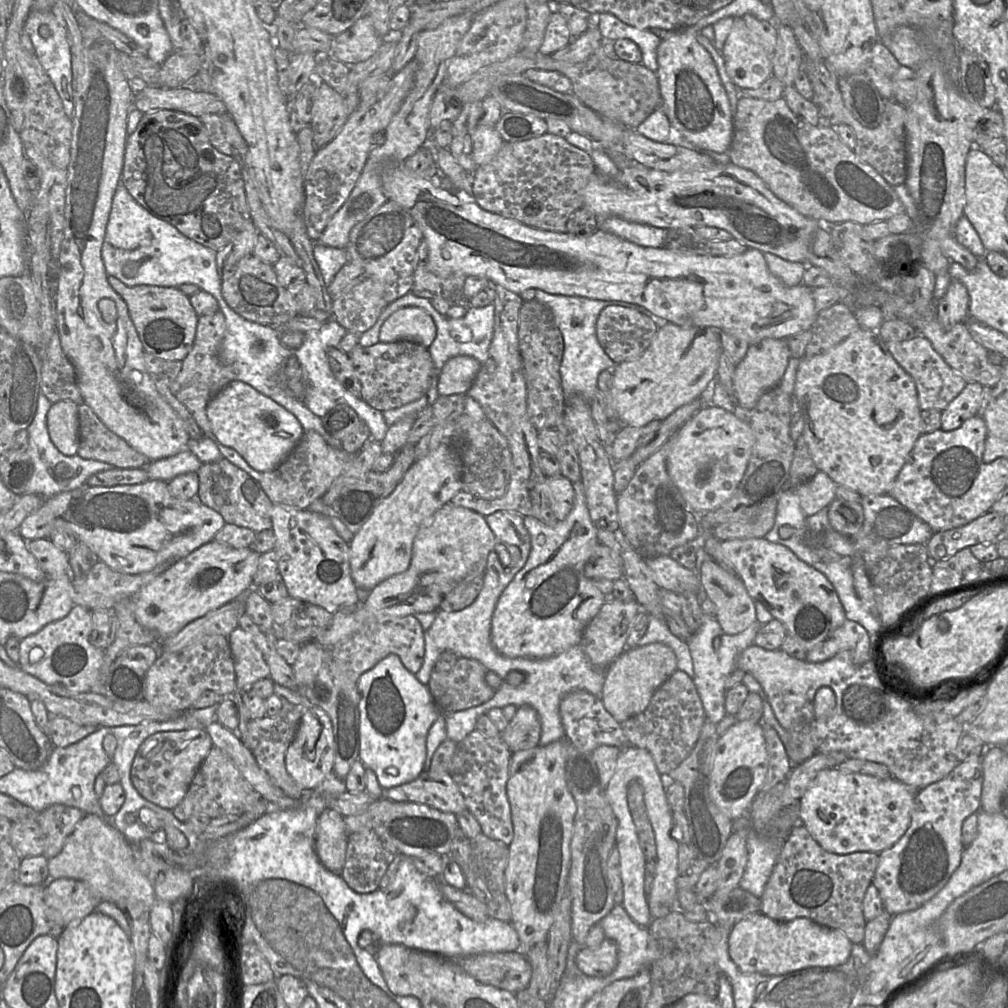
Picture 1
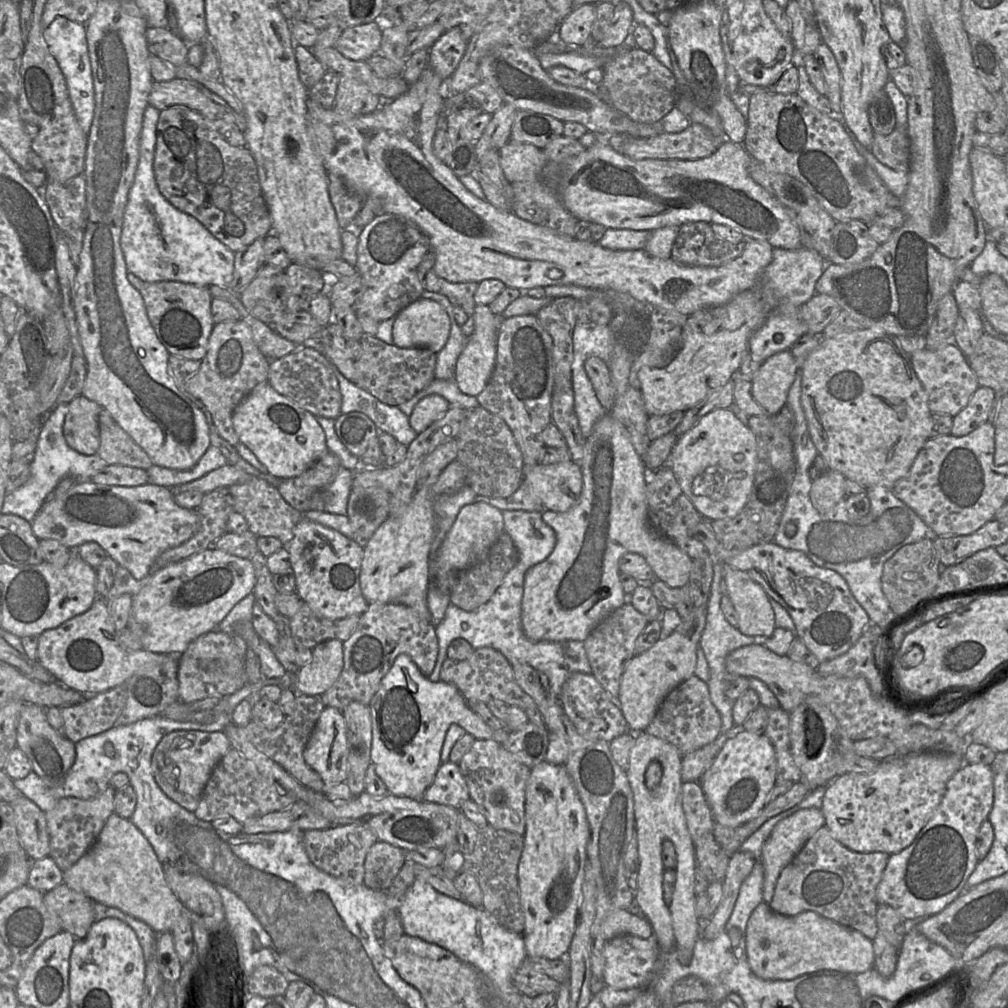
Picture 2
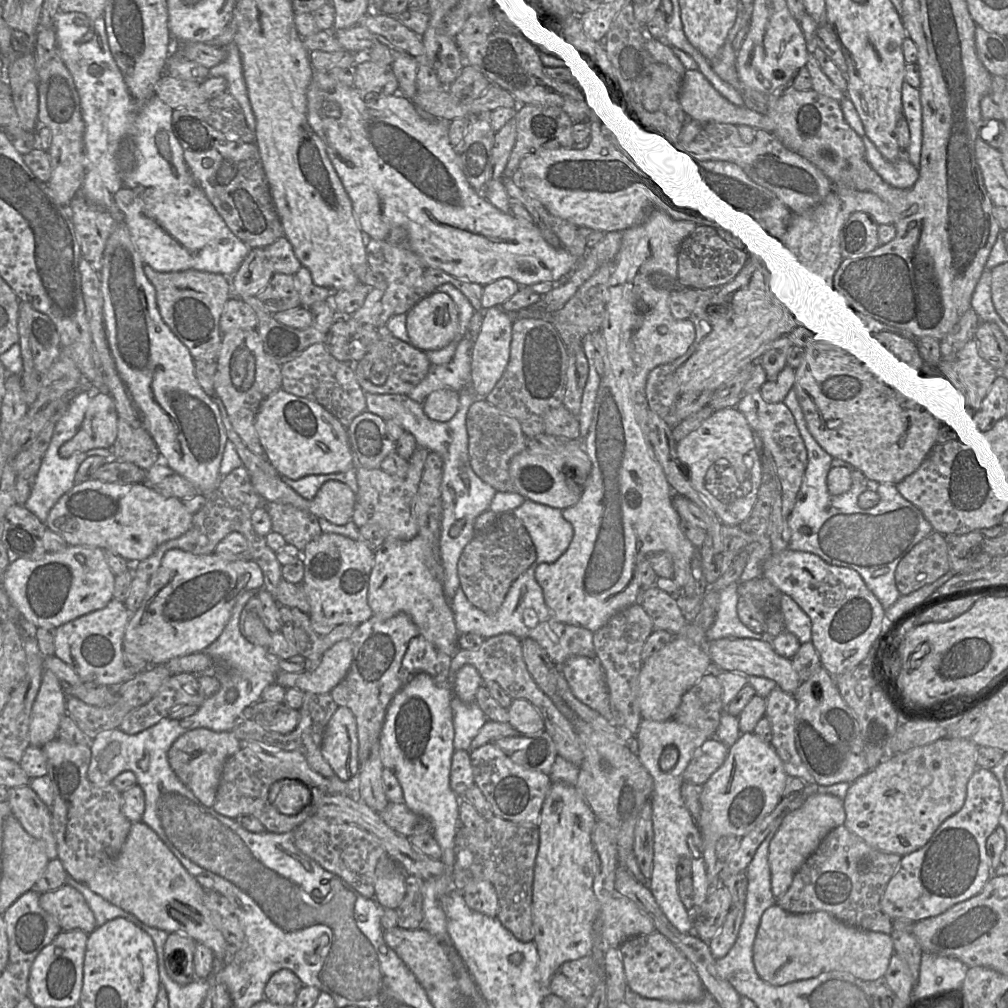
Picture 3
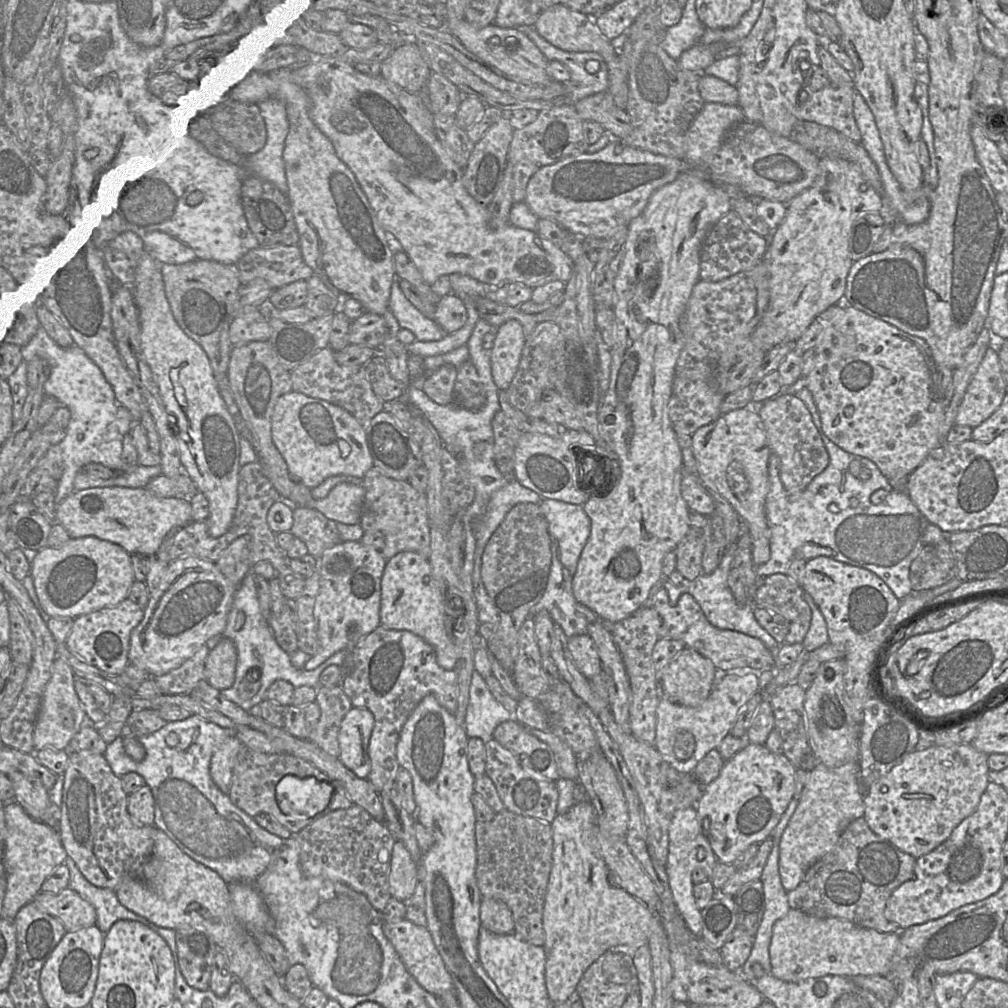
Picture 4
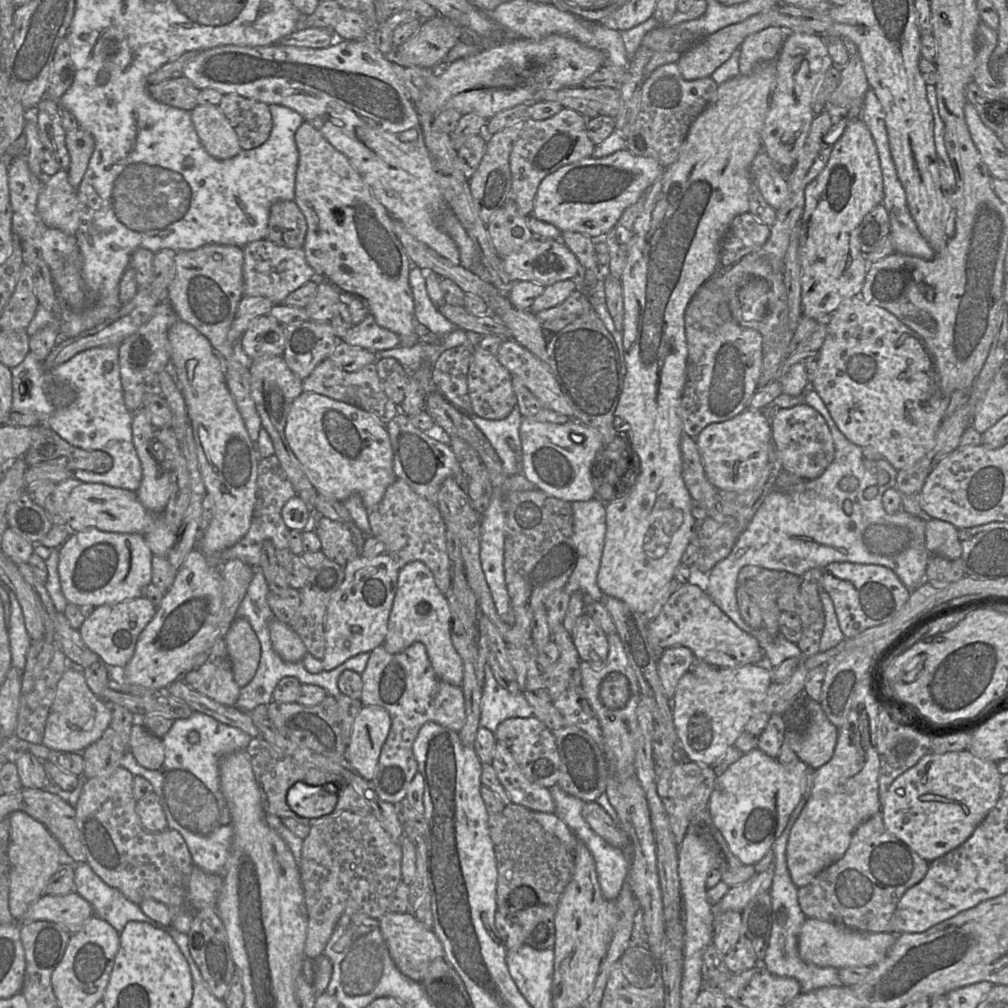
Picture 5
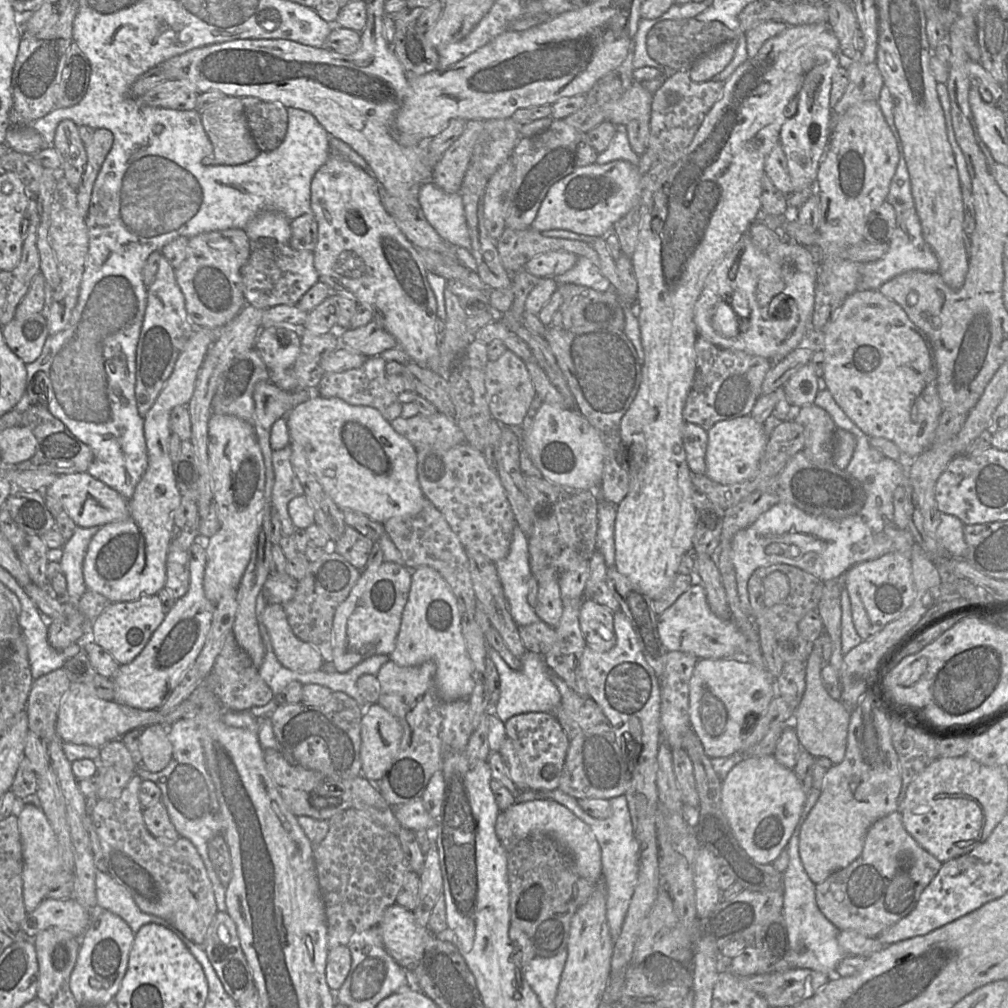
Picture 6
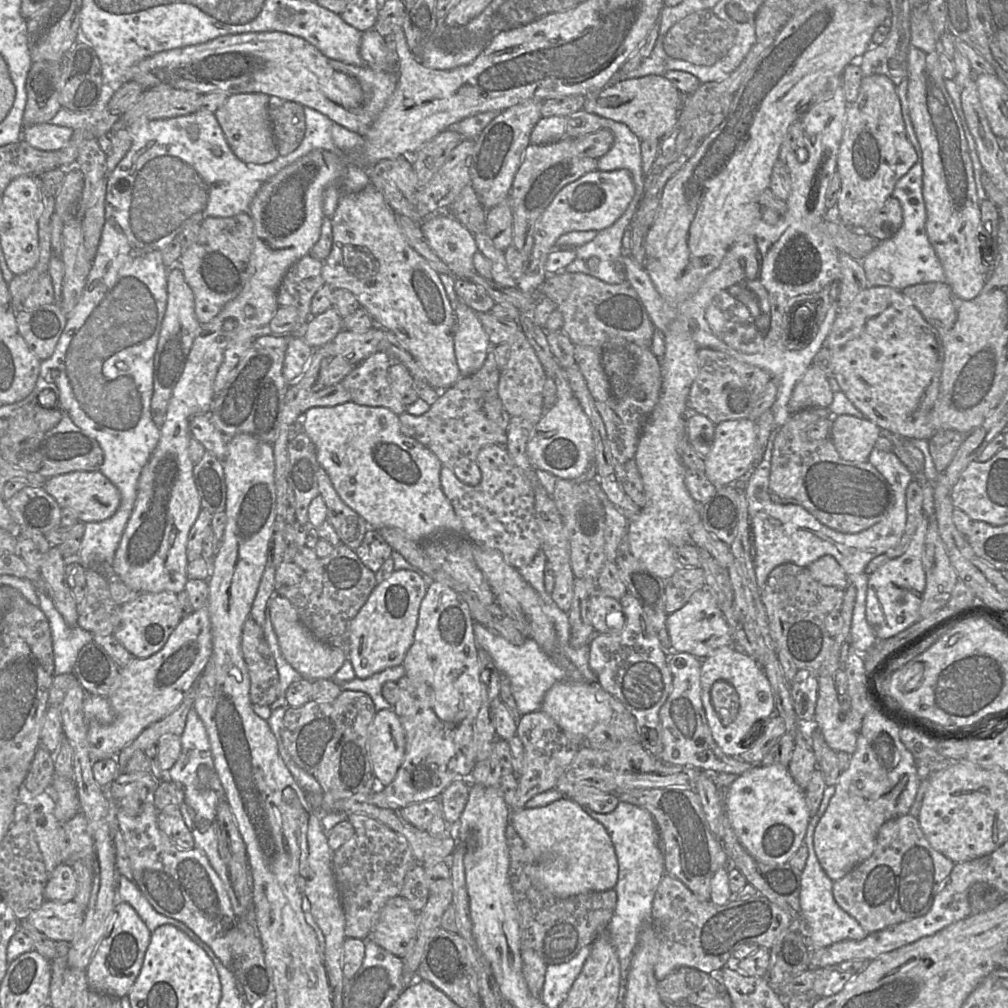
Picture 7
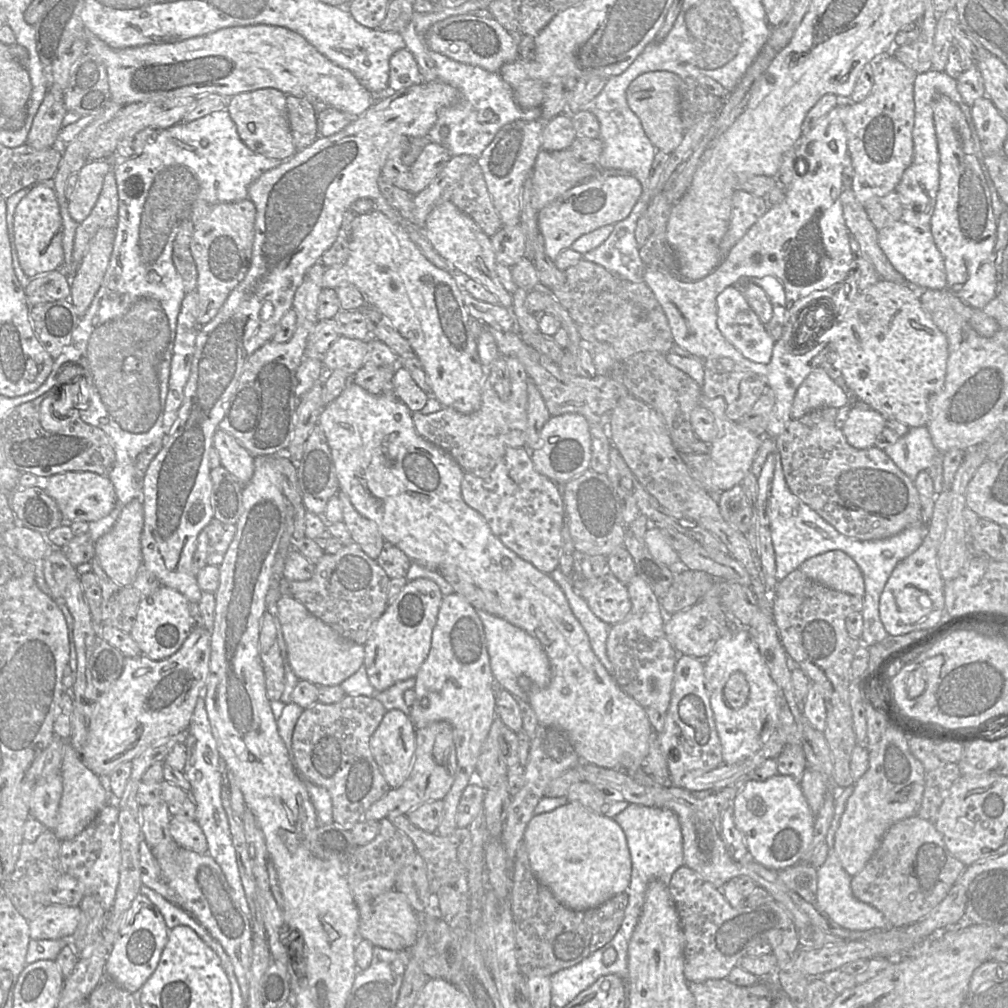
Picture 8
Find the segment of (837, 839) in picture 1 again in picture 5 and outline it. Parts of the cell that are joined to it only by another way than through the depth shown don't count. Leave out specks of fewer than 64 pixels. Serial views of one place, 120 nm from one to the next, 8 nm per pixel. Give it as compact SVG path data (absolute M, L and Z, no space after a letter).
M969 749L926 754L880 798L886 829L928 862L954 850L971 836L1002 794L997 763L979 758Z

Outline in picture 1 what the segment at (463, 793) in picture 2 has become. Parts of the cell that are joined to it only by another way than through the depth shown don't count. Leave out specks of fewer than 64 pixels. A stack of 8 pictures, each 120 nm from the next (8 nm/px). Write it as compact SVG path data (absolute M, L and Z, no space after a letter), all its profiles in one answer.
M424 771L412 782L384 789L383 796L396 802L425 804L455 815L466 809L464 797L449 772Z

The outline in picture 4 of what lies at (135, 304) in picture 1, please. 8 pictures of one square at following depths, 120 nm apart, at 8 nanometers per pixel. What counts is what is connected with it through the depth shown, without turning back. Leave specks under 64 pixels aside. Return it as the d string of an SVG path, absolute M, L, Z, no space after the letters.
M193 260L182 264L160 264L164 292L177 324L207 354L213 372L224 373L229 387L228 367L233 348L229 327L234 316L234 301L241 285L236 264Z

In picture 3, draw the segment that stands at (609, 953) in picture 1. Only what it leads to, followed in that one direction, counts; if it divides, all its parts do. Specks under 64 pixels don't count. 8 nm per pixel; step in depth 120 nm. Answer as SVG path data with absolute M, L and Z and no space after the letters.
M660 932L635 936L616 948L623 963L628 990L644 998L695 1002L707 993L692 963Z

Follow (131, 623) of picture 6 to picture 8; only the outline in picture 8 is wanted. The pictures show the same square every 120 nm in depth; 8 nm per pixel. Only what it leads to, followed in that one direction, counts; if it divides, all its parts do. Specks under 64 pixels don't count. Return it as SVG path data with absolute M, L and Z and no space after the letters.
M160 586L152 594L142 597L135 623L129 632L141 654L151 660L164 660L176 653L190 635L195 622L190 614L189 600L179 591Z

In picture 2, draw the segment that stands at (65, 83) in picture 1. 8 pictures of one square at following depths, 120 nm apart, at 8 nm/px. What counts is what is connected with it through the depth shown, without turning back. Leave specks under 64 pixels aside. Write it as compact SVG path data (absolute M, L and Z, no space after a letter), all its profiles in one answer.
M56 17L43 31L48 49L56 59L64 77L78 124L84 136L88 133L94 114L93 77L86 40L86 24Z

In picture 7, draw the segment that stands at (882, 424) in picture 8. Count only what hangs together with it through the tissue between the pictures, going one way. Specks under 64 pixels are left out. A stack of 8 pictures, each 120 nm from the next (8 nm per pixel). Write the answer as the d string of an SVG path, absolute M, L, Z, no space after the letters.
M842 414L833 417L830 437L844 460L867 461L882 429L866 417Z

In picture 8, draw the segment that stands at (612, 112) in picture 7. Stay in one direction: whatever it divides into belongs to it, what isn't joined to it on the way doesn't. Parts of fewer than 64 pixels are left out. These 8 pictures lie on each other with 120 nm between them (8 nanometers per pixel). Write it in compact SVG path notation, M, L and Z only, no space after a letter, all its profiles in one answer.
M668 71L647 72L633 80L626 92L628 106L640 119L647 137L657 150L666 154L680 145L685 132L680 113L680 79Z

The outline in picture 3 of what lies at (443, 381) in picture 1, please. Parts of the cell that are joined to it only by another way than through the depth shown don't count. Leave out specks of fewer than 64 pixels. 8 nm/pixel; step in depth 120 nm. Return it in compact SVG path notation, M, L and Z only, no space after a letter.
M501 307L484 310L481 331L471 351L471 387L480 397L486 397L493 390L508 365L513 321Z

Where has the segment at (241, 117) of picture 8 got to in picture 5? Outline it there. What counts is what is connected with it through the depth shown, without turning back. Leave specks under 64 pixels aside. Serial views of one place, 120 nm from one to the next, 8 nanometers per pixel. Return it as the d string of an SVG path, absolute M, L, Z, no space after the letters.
M197 105L190 114L199 140L210 156L226 160L243 150L235 130L218 105Z

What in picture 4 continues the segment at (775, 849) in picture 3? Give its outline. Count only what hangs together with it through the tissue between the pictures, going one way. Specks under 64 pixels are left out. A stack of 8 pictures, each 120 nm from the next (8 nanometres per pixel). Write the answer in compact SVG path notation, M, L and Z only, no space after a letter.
M849 762L842 766L836 767L836 768L829 768L821 763L816 763L815 767L812 770L808 770L808 776L807 781L805 784L805 787L802 791L802 794L798 800L798 806L792 815L786 829L783 832L783 835L780 839L779 843L779 873L781 877L781 883L784 887L784 889L789 892L791 890L794 890L799 886L801 881L803 880L807 870L818 860L820 860L823 856L831 852L834 847L836 846L837 842L839 841L839 838L843 831L846 829L846 827L854 820L863 817L865 813L865 804L864 804L864 797L862 793L860 792L859 783L857 780L857 772L858 772L858 762Z

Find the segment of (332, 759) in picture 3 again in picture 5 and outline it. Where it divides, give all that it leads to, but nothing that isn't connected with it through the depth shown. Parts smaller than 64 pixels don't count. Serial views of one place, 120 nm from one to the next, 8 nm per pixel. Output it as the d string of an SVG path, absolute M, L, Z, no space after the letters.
M377 705L363 706L353 721L344 757L369 782L376 774L381 749L390 728L389 713Z

